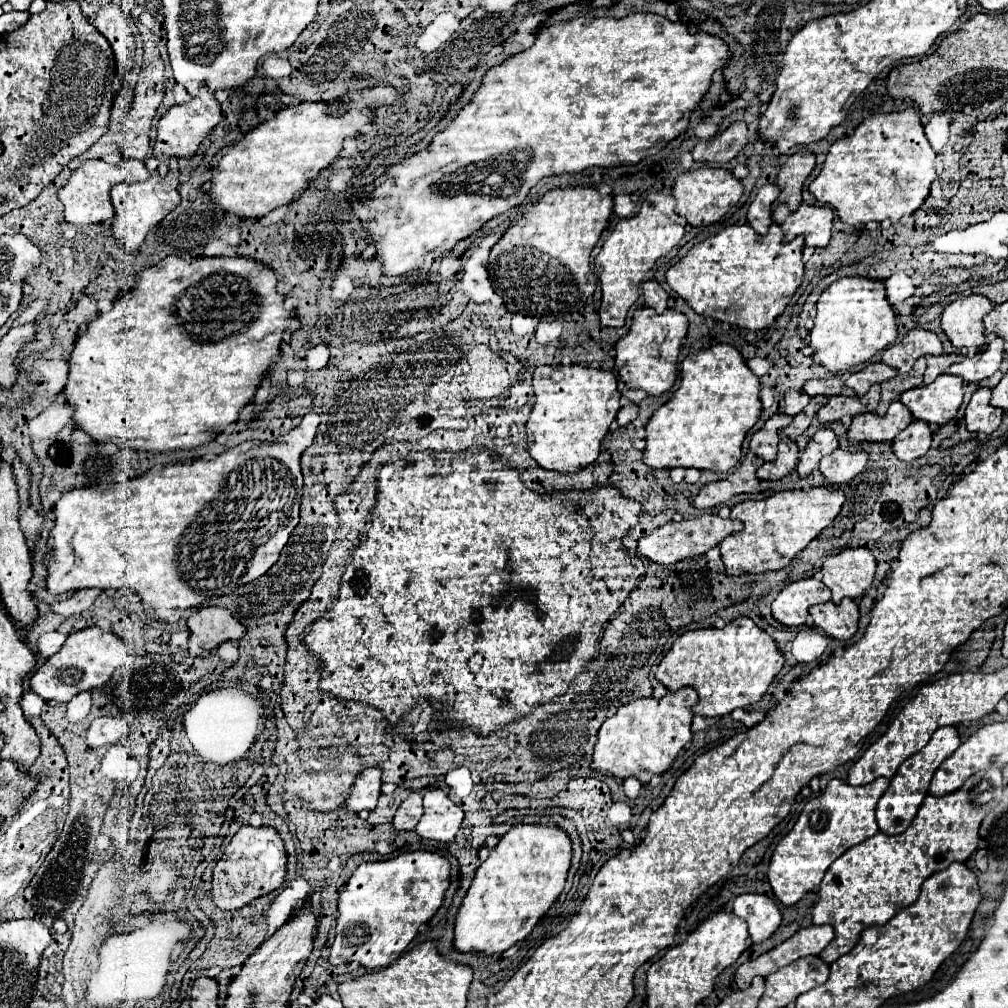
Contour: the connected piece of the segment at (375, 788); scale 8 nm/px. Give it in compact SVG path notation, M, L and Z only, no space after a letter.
M368 768L360 772L350 786L348 798L346 798L346 808L354 812L362 810L374 810L378 796L380 796L380 786L382 786L382 770L380 768Z

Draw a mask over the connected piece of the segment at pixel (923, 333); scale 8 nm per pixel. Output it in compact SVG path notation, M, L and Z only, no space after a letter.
M914 328L910 330L900 344L894 344L892 348L886 348L882 354L882 362L898 368L900 374L910 372L914 366L914 360L926 354L942 354L942 342L936 336L936 332L924 330L924 328Z

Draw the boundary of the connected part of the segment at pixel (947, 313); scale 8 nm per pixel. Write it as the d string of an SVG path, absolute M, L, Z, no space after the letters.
M982 294L960 296L942 312L942 330L956 348L966 348L966 356L974 356L986 344L982 318L994 304Z

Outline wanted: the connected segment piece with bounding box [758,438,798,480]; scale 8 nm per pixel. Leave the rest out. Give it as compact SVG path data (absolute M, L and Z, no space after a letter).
M782 438L778 444L778 456L772 462L764 462L758 468L758 478L762 480L778 480L790 474L798 462L798 446L790 438Z

